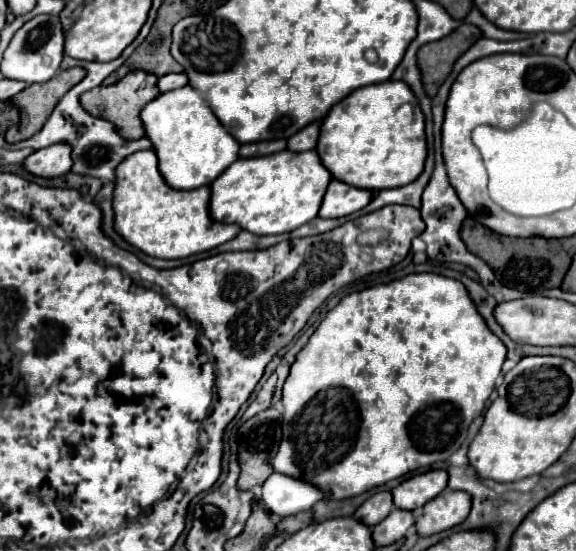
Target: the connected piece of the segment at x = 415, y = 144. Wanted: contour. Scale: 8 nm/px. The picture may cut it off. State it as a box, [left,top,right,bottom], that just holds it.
[316,82,426,190]

